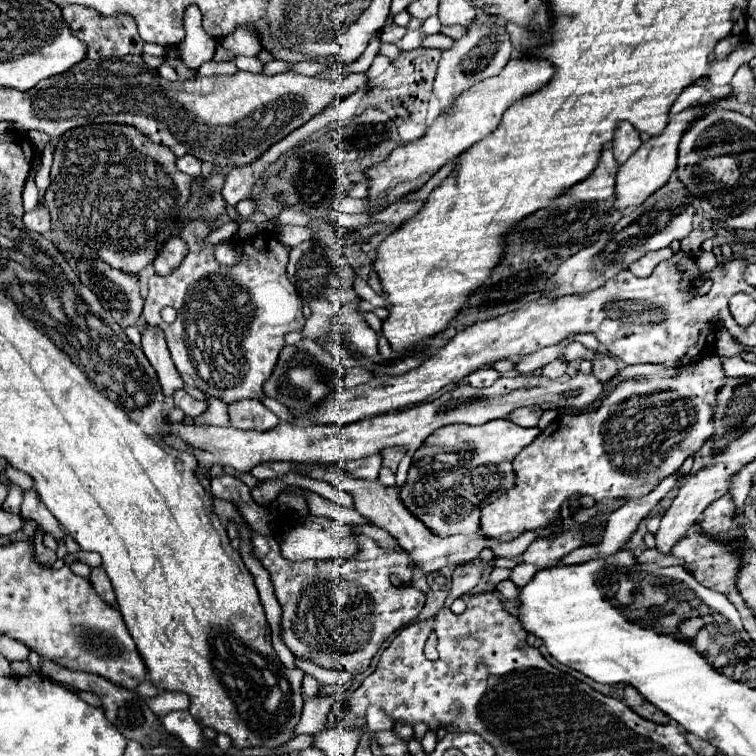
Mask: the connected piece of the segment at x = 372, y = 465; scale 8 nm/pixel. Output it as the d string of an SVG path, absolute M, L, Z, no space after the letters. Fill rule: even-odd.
M374 453L370 457L350 461L350 463L346 463L346 467L354 477L374 481L374 479L378 479L378 471L382 467L382 453Z

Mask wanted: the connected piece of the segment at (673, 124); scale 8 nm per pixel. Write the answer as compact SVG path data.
M696 105L674 115L658 137L650 137L624 165L620 165L616 177L616 209L630 211L642 205L654 191L658 191L670 179L670 175L678 165L678 141L682 139L682 133L690 129L690 121L696 121L696 117L702 117L702 113L704 113L704 105Z

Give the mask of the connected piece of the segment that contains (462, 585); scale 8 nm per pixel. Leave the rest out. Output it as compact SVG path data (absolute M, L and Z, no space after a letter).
M460 563L452 573L452 589L450 589L450 596L446 598L444 606L450 607L455 599L470 593L480 583L482 573L484 573L484 565L480 563Z

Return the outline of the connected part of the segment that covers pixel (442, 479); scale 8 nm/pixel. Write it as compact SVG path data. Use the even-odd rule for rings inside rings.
M508 419L484 425L446 425L436 429L412 455L400 501L438 537L474 535L480 529L482 505L514 487L514 457L538 437L538 429L524 429Z

